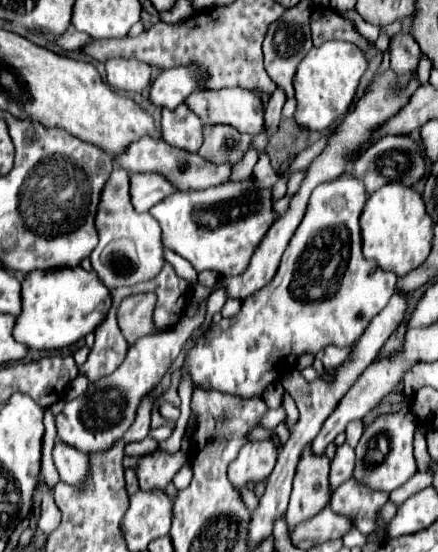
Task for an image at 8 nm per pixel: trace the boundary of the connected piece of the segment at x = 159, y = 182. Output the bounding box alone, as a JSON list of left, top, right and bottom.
[131,173,177,213]

